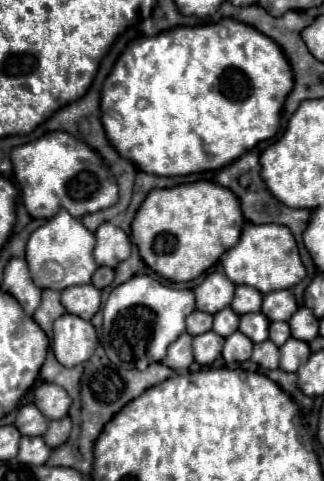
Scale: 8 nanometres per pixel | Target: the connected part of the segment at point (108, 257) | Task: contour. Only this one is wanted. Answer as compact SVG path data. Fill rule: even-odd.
M104 222L96 230L96 248L94 258L98 266L116 268L130 256L130 238L126 232L110 222Z

